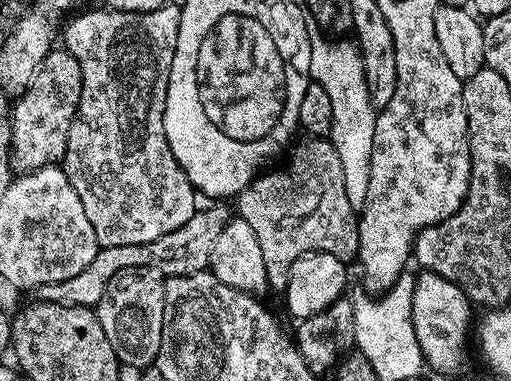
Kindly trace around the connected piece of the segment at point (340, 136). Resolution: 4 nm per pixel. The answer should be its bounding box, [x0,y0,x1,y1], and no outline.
[309,26,377,210]

